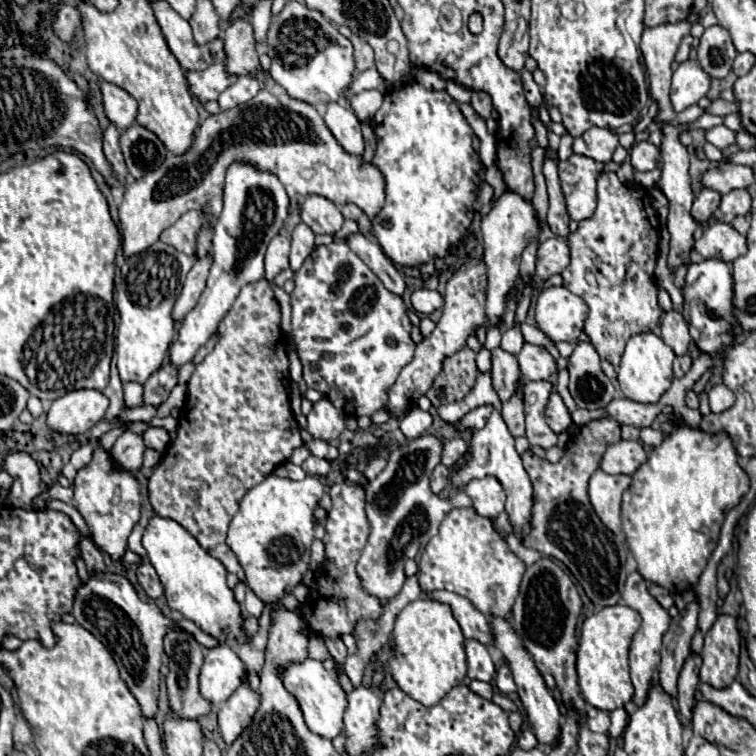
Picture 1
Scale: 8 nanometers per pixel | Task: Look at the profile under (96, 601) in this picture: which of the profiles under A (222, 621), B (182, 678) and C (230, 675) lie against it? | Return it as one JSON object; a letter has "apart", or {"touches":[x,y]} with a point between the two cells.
{"A":{"touches":[201,628]},"B":{"touches":[187,633]},"C":{"touches":[213,647]}}

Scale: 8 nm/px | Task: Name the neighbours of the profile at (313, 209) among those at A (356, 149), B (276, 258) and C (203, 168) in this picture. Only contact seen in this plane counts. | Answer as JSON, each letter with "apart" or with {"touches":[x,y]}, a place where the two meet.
{"A":"apart","B":"apart","C":{"touches":[323,197]}}

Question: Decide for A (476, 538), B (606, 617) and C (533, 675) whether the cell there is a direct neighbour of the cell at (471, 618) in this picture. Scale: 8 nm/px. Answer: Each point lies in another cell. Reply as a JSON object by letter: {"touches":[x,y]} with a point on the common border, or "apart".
{"A":{"touches":[463,597]},"B":"apart","C":{"touches":[492,632]}}

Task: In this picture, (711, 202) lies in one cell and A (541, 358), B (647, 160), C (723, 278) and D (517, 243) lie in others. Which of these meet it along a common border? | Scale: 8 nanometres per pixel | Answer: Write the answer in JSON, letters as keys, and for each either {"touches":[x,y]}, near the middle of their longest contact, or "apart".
{"A":"apart","B":"apart","C":"apart","D":"apart"}

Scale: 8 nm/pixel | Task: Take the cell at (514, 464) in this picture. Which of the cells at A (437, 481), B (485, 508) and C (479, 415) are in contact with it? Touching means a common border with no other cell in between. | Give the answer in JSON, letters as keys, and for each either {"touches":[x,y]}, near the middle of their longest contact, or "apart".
{"A":{"touches":[449,477]},"B":{"touches":[497,481]},"C":{"touches":[486,421]}}

